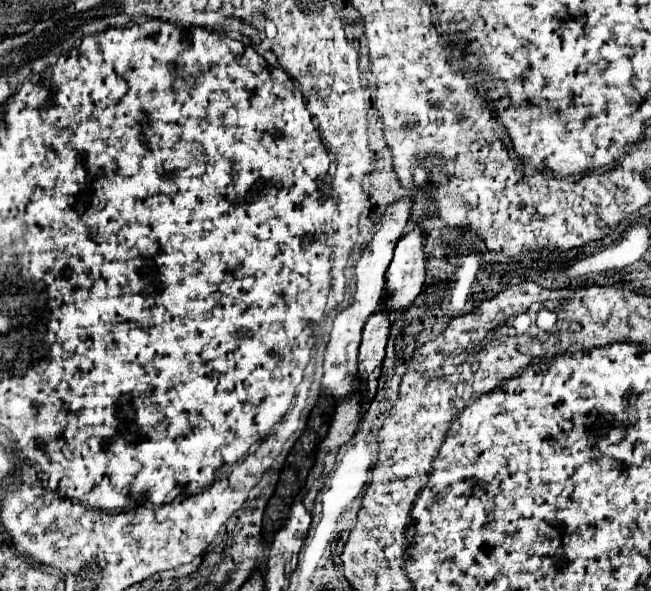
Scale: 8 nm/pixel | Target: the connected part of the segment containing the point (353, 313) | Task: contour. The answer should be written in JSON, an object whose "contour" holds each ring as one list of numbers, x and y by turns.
{"contour":[[400,197,386,207,386,211,382,213,382,217,378,221,378,231,374,233,372,241,366,245,366,249,362,251,362,257,356,263,358,289,354,295,354,303,336,315,330,343,328,343,326,355,324,355,322,393,332,395,336,401,340,401,352,393,352,381,354,381,356,369,358,369,358,349,360,349,360,341,362,341,362,327,364,327,366,319,376,311,378,301,382,299,382,291,386,287,386,269,392,261,392,253,394,253,398,239,406,231,406,223,410,219,412,205,414,205,414,197]]}

